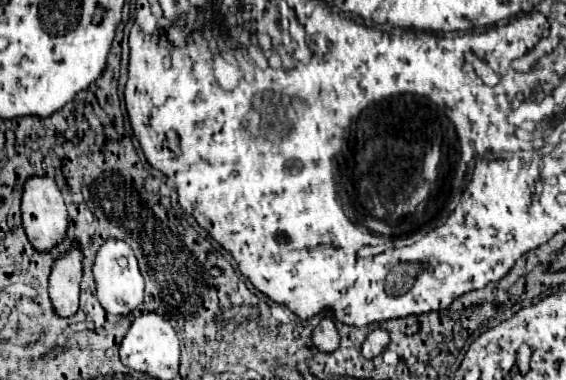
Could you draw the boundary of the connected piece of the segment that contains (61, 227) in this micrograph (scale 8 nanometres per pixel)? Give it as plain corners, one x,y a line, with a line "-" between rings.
34,175
34,177
26,179
24,191
22,191
22,225
26,229
30,243
38,251
48,251
64,239
66,225
68,225
68,213
66,213
62,193
60,193
60,189
52,177

